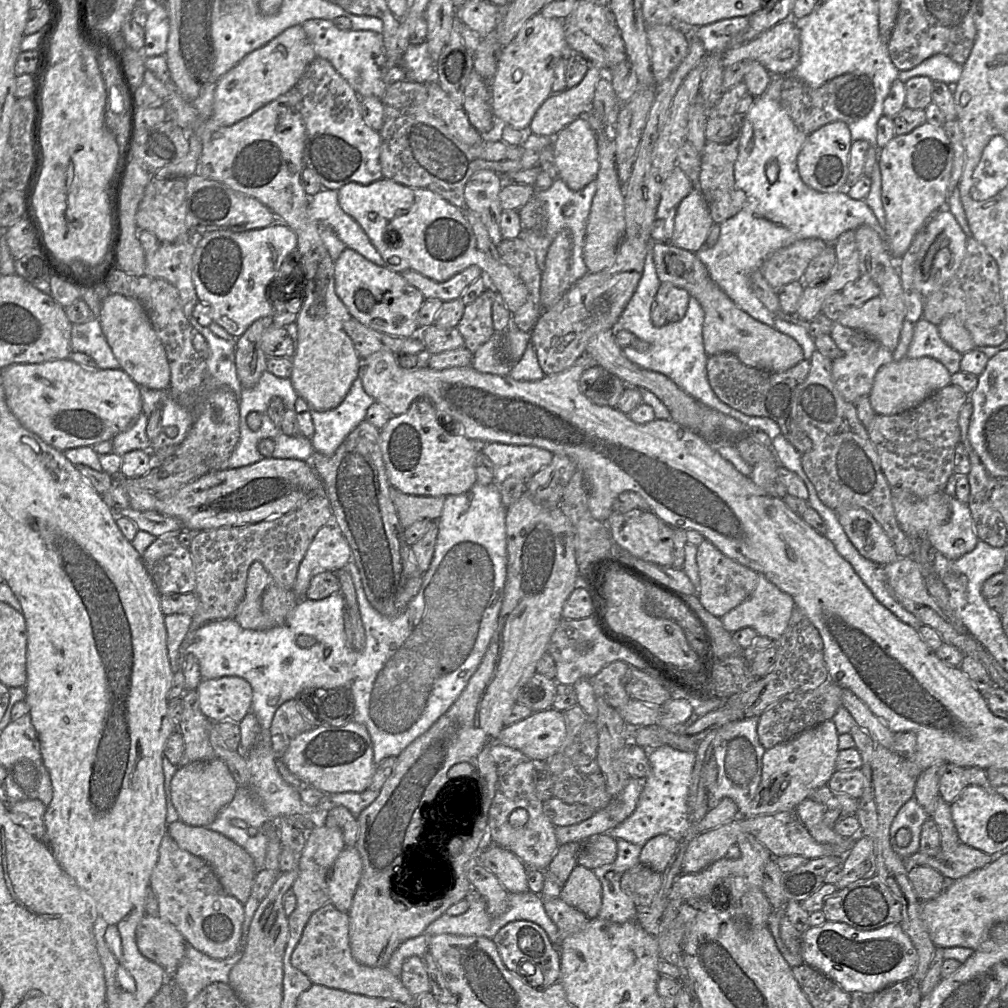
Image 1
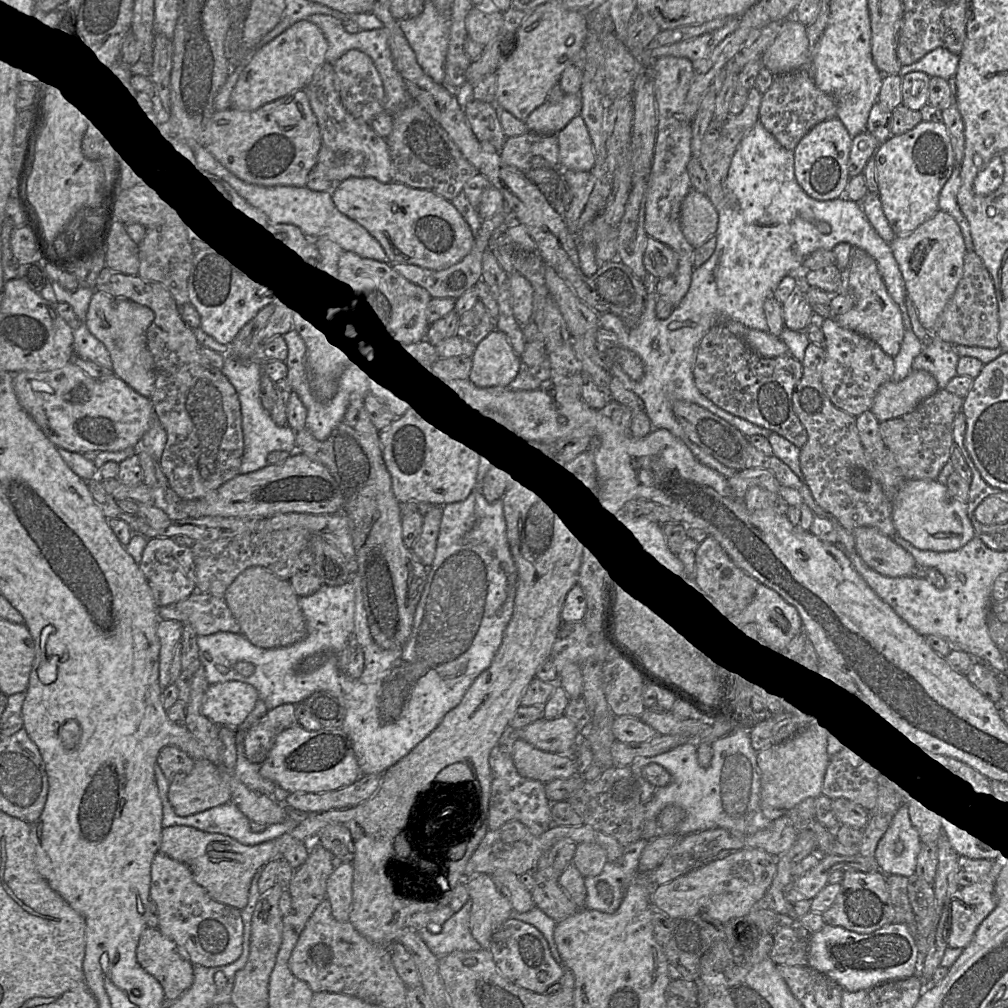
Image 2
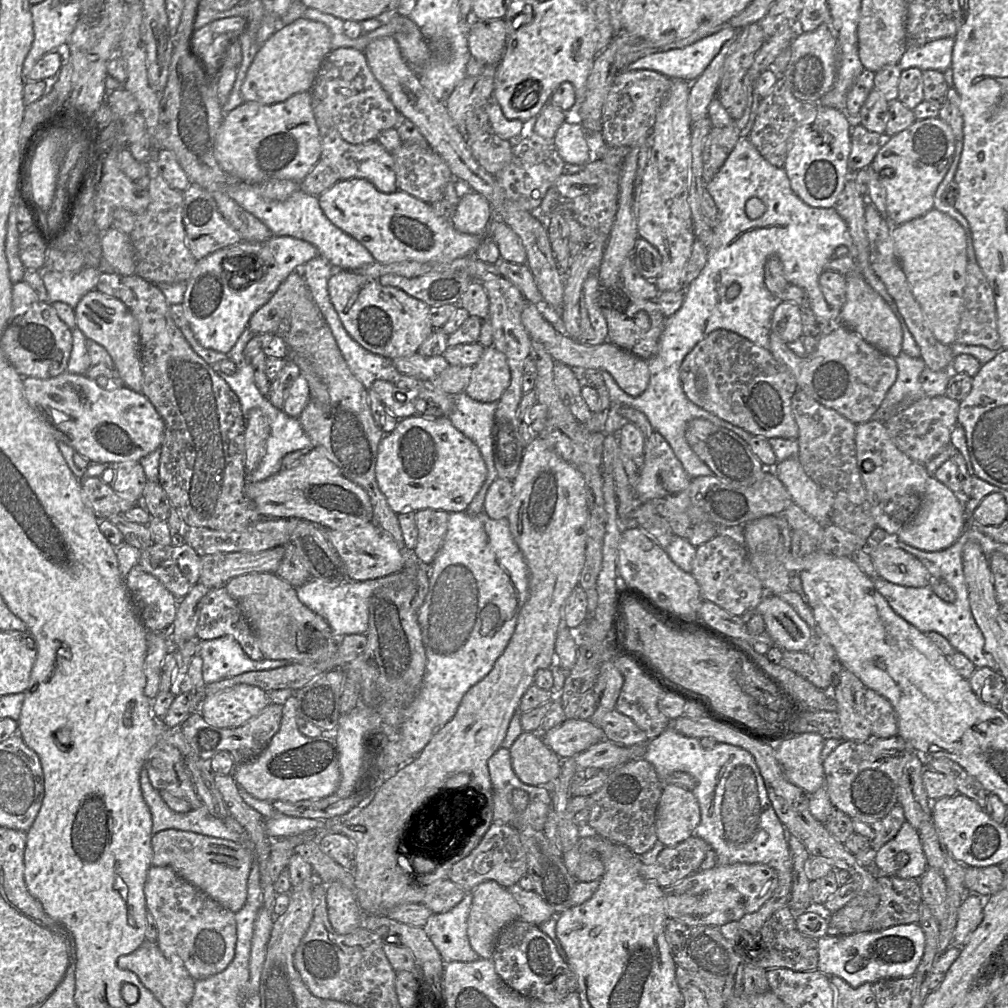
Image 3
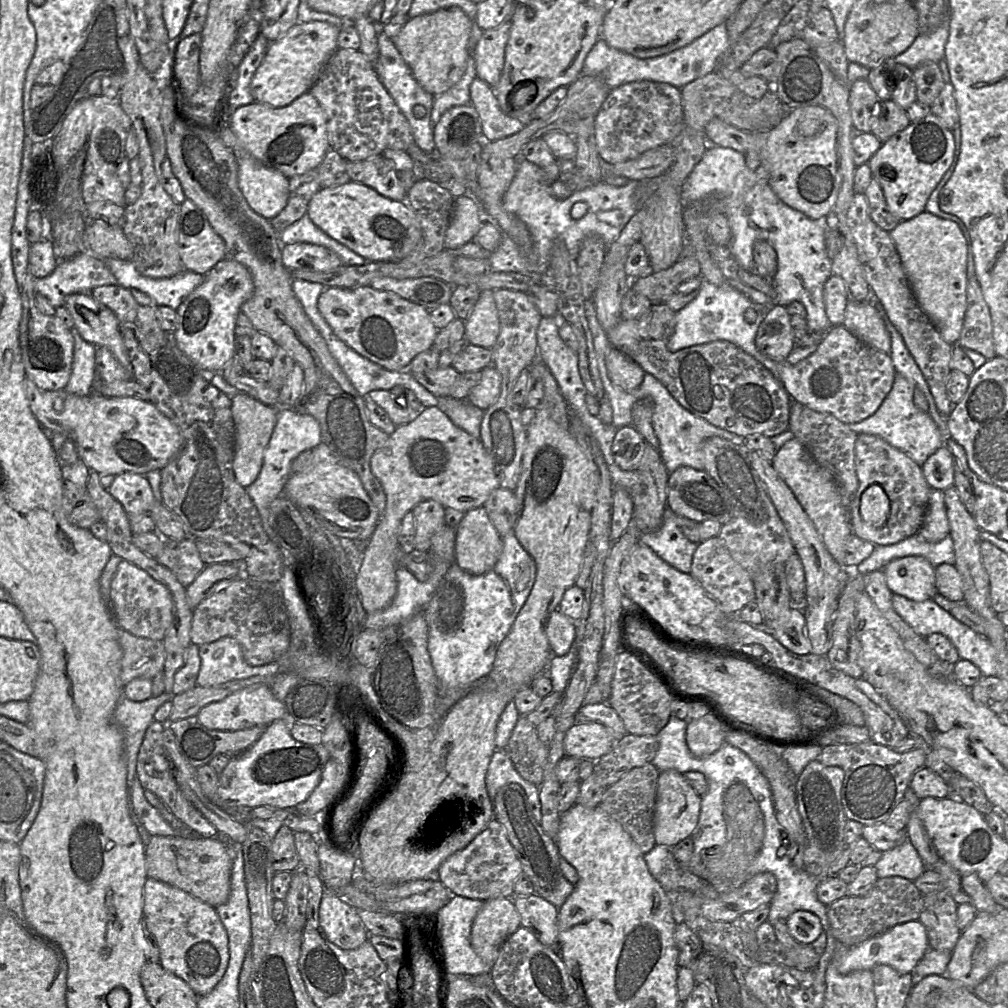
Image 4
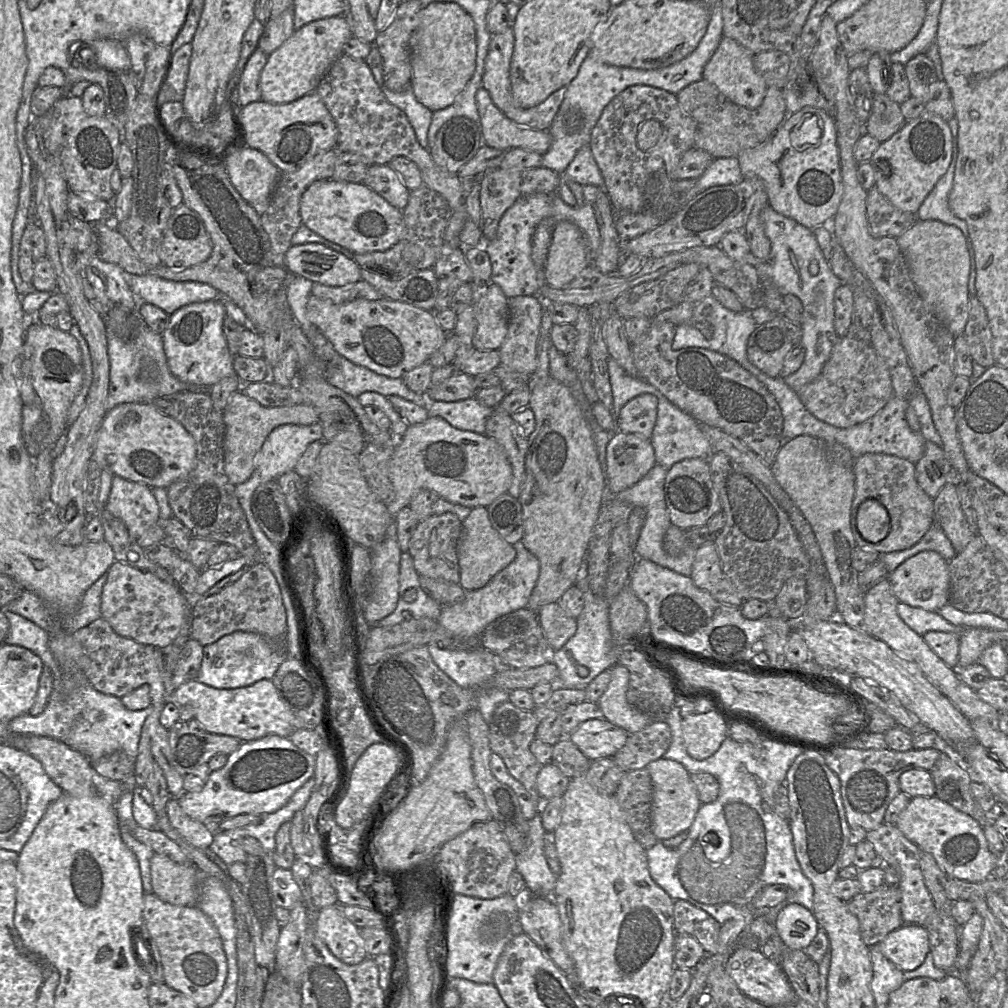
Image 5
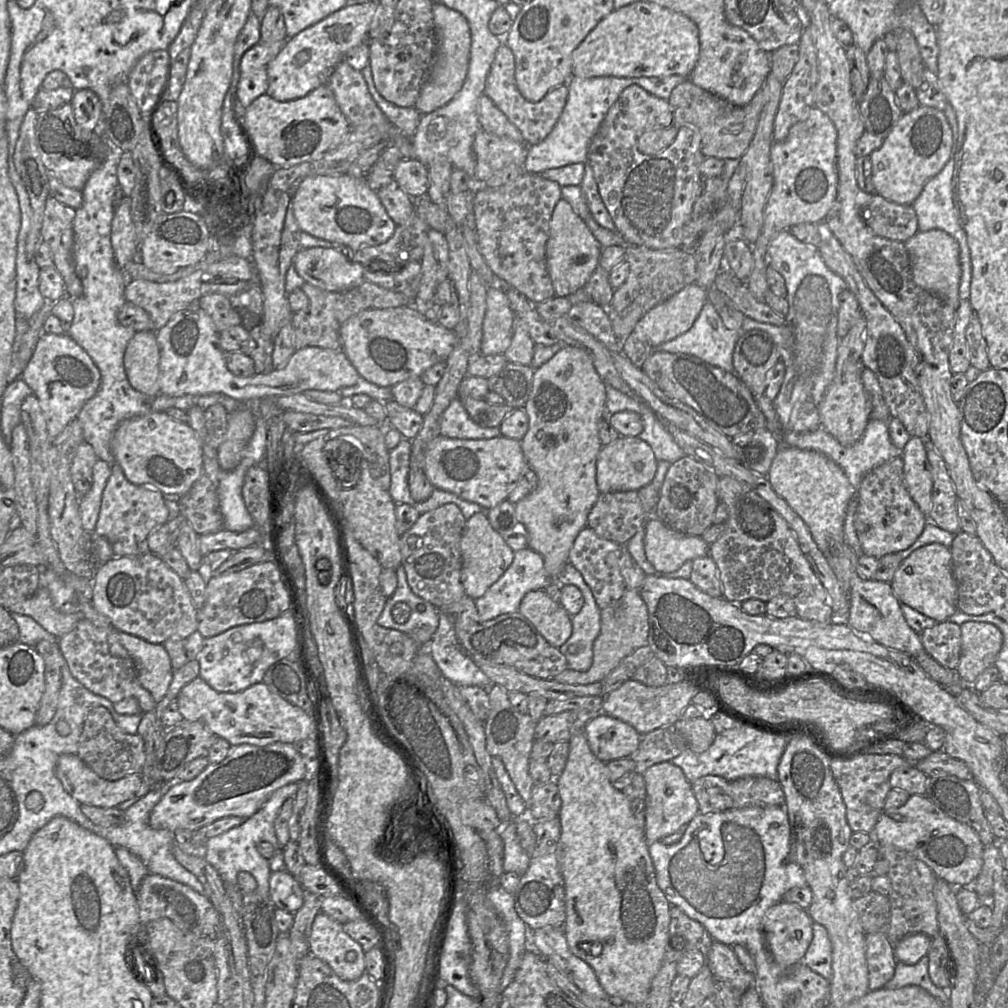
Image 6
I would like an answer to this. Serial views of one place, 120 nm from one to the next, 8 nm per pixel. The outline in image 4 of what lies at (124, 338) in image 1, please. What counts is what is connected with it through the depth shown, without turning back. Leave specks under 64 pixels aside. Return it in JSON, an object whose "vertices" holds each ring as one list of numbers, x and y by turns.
{"vertices":[[90,292,67,296,63,306,85,341,96,347,108,348,125,370,133,373,118,320,109,308,100,304]]}

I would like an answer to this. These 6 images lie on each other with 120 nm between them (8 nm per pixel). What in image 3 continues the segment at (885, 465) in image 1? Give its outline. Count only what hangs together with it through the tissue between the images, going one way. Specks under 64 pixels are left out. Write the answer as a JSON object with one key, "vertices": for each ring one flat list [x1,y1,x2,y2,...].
{"vertices":[[945,395,923,397,888,419,884,426,895,446,910,459,925,465,951,445,952,429,957,424,960,402]]}

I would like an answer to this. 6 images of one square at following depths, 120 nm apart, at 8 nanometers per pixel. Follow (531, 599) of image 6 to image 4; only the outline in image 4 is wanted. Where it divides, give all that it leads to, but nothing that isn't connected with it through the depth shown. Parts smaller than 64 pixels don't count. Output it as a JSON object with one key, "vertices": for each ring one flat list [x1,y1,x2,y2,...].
{"vertices":[[557,609,550,614,545,632,552,654,564,656,575,641,576,623]]}

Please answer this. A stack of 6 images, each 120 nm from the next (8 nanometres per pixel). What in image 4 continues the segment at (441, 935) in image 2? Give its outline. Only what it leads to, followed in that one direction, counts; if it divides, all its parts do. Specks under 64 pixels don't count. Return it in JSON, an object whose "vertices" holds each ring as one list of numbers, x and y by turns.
{"vertices":[[452,895,449,902,437,912,437,915,429,919,421,919,428,920,431,928,436,932,439,950,446,962,449,975,454,975,454,977,473,977,480,974,489,974,493,967,485,963,482,958,476,954,470,941,473,921,484,902,485,901,479,899]]}

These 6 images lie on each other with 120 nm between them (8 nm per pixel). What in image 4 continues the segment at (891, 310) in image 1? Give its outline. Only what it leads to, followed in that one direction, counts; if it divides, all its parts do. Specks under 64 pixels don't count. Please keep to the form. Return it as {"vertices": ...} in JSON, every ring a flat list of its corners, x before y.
{"vertices":[[849,299,842,325,863,343,890,354,890,333,878,308,869,299,865,301]]}

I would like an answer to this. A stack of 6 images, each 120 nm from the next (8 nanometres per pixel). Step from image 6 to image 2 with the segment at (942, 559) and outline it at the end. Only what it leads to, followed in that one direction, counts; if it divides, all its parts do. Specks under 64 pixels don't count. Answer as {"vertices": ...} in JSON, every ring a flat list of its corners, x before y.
{"vertices":[[858,527,852,534,856,552,874,571,891,578,910,576,914,573,914,558,897,545,892,537,873,527]]}

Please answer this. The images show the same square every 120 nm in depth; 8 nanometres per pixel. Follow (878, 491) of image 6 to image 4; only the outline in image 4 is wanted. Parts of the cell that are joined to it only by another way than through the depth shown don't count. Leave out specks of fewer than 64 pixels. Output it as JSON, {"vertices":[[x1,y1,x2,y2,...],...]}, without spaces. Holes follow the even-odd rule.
{"vertices":[[858,434,855,442,855,469,858,488,849,503,849,522,852,533,875,546,896,544,917,534,923,525,931,493,922,467,882,438,870,434],[872,484,880,485,890,502,889,516,879,528,869,526,859,515,861,494]]}

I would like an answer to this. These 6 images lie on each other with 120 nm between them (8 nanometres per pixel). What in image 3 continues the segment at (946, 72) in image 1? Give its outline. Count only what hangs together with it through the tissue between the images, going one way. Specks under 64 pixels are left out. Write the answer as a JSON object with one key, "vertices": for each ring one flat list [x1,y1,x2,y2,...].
{"vertices":[[940,38,919,47,907,47,897,63,901,71,918,68,921,71,938,70,944,73,952,66,955,38]]}

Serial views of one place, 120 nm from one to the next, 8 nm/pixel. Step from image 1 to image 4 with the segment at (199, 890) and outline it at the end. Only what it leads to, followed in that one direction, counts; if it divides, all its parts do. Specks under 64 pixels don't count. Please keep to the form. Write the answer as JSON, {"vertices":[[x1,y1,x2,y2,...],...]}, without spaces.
{"vertices":[[147,878,143,915,145,926,157,940,162,967,183,979,198,997,211,992,229,961,228,936,216,909,179,888]]}

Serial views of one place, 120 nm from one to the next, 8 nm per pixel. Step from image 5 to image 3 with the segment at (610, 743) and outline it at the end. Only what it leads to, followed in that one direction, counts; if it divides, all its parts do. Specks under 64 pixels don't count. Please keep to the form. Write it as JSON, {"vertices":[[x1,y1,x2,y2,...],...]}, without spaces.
{"vertices":[[577,718,566,719,557,727,540,733,546,745,554,751,561,759,576,756,586,751,592,745,605,739,603,730,591,720,581,720]]}

